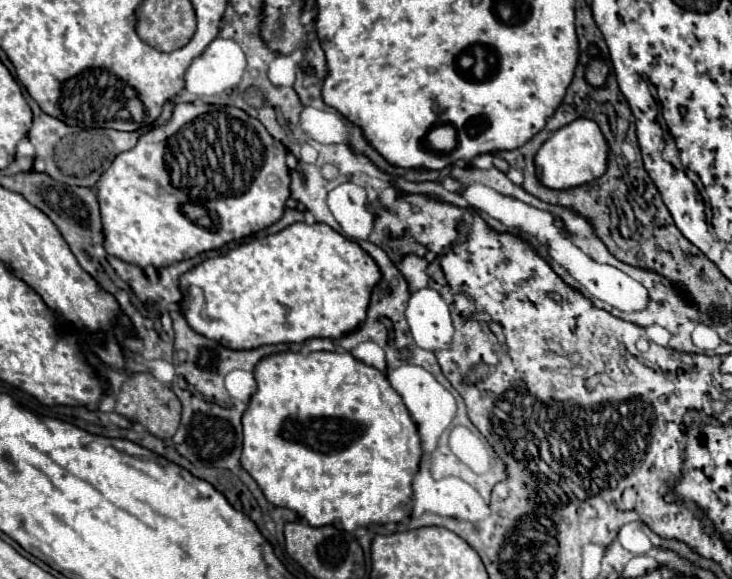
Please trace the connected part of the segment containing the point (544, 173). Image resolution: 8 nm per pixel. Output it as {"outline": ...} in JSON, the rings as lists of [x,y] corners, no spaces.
{"outline":[[[587,118],[573,120],[571,124],[555,130],[535,154],[537,178],[543,186],[551,190],[567,190],[587,184],[599,178],[605,166],[607,166],[607,142],[603,142],[599,126],[595,126],[595,122]]]}

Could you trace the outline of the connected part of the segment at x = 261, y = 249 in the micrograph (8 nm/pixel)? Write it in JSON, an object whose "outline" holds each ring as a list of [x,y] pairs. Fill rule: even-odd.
{"outline":[[[295,222],[277,234],[239,244],[225,254],[213,256],[179,278],[189,328],[231,350],[251,350],[265,344],[305,342],[309,338],[341,338],[363,322],[371,286],[379,282],[379,268],[357,242],[343,238],[327,224],[307,226]]]}

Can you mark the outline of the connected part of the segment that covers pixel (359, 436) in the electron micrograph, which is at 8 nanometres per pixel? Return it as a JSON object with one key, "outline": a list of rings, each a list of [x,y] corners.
{"outline":[[[311,352],[307,356],[303,354],[277,354],[261,360],[255,370],[255,382],[257,392],[251,396],[249,406],[243,414],[243,454],[241,454],[241,466],[255,478],[259,488],[263,490],[265,498],[275,504],[289,508],[303,516],[311,526],[335,526],[339,530],[353,532],[357,528],[369,526],[369,524],[387,524],[387,522],[403,522],[411,516],[411,480],[419,470],[421,462],[421,440],[417,434],[417,426],[413,424],[409,410],[405,408],[401,396],[391,388],[389,380],[377,370],[361,360],[353,358],[351,352]]]}

